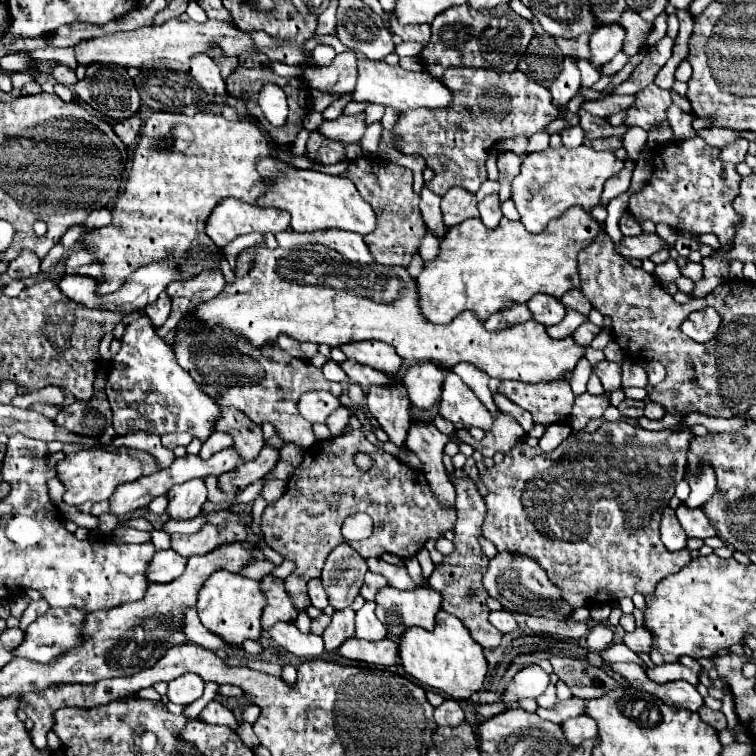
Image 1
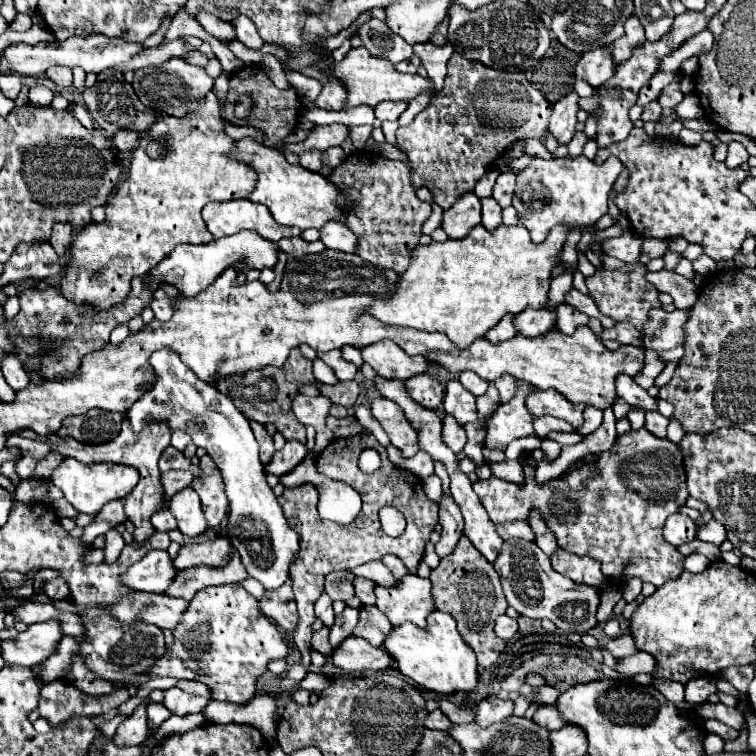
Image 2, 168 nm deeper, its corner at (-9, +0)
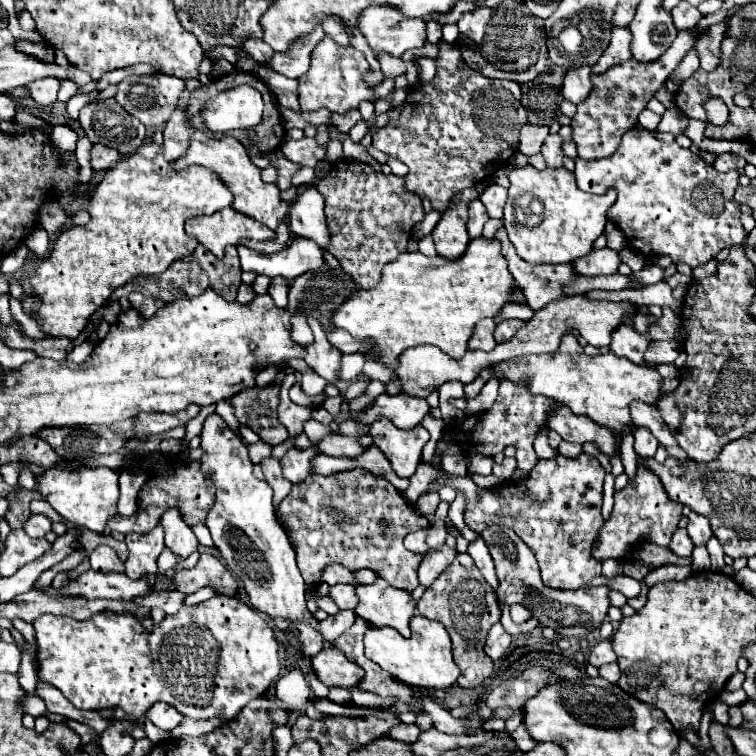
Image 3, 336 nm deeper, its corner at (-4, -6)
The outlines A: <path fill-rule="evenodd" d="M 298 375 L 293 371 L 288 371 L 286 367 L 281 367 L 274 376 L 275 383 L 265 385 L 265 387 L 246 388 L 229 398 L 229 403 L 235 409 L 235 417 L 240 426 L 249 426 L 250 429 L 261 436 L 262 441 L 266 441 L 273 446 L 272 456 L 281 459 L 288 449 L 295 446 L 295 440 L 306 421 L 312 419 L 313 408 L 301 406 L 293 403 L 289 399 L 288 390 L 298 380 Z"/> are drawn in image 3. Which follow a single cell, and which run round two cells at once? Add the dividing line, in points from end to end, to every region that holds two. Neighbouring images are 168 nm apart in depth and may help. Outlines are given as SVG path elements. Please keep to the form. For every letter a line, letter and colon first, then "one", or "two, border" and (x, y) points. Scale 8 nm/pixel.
A: two, border (287, 370), (280, 383), (276, 408), (276, 415), (286, 429), (287, 438), (273, 446)

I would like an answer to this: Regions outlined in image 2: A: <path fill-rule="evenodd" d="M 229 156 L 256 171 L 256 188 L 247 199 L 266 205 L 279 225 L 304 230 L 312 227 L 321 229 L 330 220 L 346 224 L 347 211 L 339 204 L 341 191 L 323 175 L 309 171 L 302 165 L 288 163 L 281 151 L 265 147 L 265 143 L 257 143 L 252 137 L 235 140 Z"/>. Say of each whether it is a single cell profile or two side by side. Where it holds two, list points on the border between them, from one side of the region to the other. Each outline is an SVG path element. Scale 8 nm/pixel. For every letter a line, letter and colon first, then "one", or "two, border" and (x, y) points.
A: one

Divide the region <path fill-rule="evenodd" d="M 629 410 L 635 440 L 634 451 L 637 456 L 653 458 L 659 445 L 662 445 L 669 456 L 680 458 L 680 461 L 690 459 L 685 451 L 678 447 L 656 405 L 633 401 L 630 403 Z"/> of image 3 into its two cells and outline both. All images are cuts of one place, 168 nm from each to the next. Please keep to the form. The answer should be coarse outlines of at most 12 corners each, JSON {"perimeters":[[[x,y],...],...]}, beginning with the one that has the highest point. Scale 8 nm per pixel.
{"perimeters":[[[633,401],[632,427],[647,427],[667,454],[680,461],[680,450],[656,405]],[[633,428],[634,451],[653,458],[659,447],[649,428]]]}

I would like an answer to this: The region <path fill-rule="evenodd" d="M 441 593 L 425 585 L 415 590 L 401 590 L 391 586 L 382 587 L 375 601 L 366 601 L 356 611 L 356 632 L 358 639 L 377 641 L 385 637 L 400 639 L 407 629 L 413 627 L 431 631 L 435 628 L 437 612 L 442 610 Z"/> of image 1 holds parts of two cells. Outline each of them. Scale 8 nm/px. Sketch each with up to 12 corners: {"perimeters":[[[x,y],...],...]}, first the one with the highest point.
{"perimeters":[[[382,587],[376,614],[388,636],[431,631],[441,593]],[[366,601],[356,611],[358,639],[388,636],[376,614],[377,603]]]}

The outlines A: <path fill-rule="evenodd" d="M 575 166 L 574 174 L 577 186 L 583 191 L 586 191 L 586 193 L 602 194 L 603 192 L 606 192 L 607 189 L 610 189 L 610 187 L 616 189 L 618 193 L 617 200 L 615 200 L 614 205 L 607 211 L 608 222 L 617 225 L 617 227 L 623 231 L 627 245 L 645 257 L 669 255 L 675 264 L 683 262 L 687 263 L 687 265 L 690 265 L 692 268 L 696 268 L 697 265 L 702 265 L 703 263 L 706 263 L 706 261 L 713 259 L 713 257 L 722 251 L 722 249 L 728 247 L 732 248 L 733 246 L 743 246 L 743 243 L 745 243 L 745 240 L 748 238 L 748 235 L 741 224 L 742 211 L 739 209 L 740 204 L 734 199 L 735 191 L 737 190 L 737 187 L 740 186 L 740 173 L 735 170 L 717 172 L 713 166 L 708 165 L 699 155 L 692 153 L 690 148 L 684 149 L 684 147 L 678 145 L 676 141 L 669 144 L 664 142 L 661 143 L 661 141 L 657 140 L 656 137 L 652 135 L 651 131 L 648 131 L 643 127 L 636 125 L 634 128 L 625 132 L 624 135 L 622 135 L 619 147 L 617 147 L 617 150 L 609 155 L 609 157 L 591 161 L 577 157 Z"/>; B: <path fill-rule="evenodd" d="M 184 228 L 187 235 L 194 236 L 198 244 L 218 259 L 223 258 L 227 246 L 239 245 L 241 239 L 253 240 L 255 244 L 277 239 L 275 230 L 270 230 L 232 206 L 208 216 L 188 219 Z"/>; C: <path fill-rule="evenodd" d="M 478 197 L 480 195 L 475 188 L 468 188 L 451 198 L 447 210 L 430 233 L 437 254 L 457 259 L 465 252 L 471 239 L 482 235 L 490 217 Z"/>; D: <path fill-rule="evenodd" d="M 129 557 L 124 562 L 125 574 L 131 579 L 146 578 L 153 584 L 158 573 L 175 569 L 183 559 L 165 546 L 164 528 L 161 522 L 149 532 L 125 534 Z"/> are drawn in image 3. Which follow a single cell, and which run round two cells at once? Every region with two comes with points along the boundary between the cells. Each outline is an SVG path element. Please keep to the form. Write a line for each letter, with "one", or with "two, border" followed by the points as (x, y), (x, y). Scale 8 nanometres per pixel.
A: one
B: one
C: two, border (477, 199), (472, 200), (467, 207), (466, 231), (472, 238)
D: two, border (166, 546), (156, 557), (156, 569), (158, 572)

